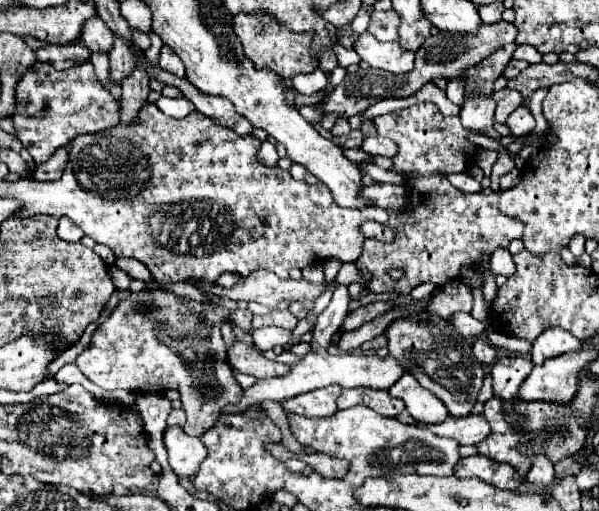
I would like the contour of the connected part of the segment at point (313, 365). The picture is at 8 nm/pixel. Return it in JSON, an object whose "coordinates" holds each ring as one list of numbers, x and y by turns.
{"coordinates":[[341,285,333,291,333,299,331,303,327,305,327,309,319,315,319,321,317,321,317,327,313,329,313,349,297,363,291,365,291,371,289,375,285,377,273,377,273,379,263,379,263,381,257,381,253,387,245,389,245,395,241,399,241,403,237,405,229,405,223,413,241,413,245,411,247,407,255,405,255,403,261,403,265,399,273,399,273,401,283,401,283,399,289,399,289,397,295,397,295,395,301,395,301,393,307,393,307,391,315,391,315,389,321,389,321,387,327,387,327,385,339,385,339,387,371,387,371,389,389,389,403,373,403,365,399,365,399,361,395,361,395,357,387,355,387,357,379,357,375,353,350,355,350,357,344,357,344,355,329,355,327,353,327,345,331,343,331,337,335,333,335,327,339,327,343,323,343,317,347,313,347,305,349,305,349,293,347,293,347,287]]}

